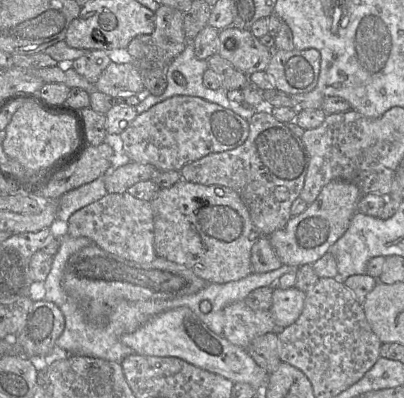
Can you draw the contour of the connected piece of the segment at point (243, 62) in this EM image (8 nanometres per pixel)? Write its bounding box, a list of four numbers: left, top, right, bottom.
[217,27,273,75]

